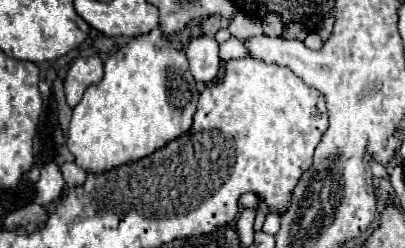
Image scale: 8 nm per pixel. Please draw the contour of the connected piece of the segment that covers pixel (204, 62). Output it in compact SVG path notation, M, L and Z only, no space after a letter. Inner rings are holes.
M197 36L187 46L187 58L191 74L197 82L213 82L217 78L221 60L217 56L219 44L211 36Z

